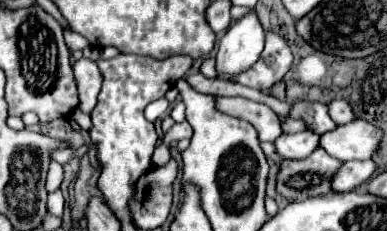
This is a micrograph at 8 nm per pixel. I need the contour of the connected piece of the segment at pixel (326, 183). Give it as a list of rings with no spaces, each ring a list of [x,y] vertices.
[[[316,148],[304,160],[284,160],[276,188],[288,200],[324,194],[330,190],[330,182],[342,164],[342,160],[330,156],[324,148]]]

